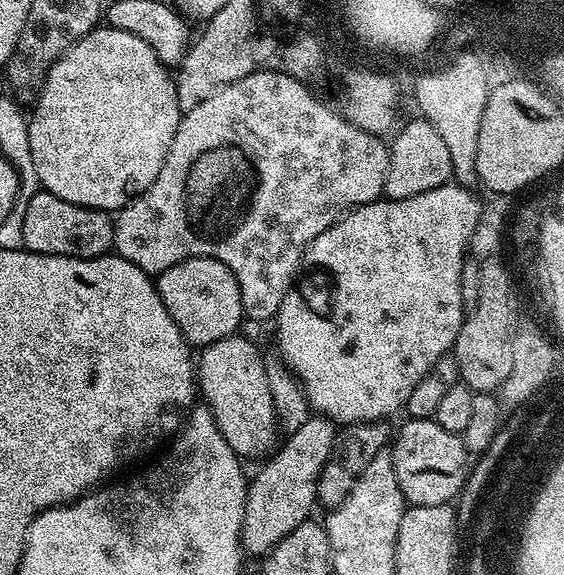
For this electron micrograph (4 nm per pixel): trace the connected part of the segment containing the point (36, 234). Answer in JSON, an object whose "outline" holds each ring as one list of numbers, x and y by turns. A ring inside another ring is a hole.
{"outline":[[39,190,30,198,22,223,23,247,30,252,59,256,103,256,113,247,113,217,101,208,78,206,54,194]]}

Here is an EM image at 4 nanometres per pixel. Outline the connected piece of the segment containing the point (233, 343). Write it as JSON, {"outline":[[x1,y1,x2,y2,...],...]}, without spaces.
{"outline":[[237,334,206,345,198,356,198,392,237,456,259,461,277,447,278,421,266,378,266,356,254,341]]}

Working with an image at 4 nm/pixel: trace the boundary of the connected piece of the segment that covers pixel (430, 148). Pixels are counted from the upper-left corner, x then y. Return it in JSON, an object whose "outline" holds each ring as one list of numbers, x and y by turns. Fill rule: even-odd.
{"outline":[[415,119,410,121,404,129,401,127,391,137,393,140,390,140,388,169,386,170,386,182,384,183,384,196,390,200,410,198,414,194,434,190,452,180,450,153,446,150,446,142,442,142,438,130,434,130,434,126,430,126,428,120]]}

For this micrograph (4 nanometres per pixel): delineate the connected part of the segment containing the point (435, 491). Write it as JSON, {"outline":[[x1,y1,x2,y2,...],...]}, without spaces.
{"outline":[[408,418,405,421,400,433,397,436,395,433,394,443,390,448,394,458,394,474,398,474,398,486,402,486,405,501,409,505,418,506,438,506,455,501,460,496,470,471,470,456,465,449,463,439,455,432,442,430,442,426,438,426,432,418,427,420]]}

